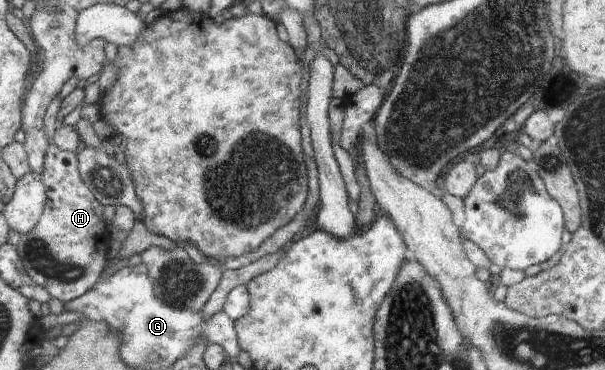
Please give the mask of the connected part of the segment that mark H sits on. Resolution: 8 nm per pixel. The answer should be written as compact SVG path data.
M52 141L49 143L41 179L41 185L45 186L46 191L44 210L37 225L29 233L21 234L16 245L27 275L36 284L44 287L52 298L60 299L63 304L81 297L98 282L101 272L108 264L109 243L112 239L111 231L103 218L103 206L81 179L77 154L73 151L63 151Z

